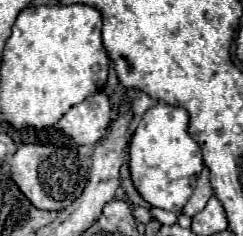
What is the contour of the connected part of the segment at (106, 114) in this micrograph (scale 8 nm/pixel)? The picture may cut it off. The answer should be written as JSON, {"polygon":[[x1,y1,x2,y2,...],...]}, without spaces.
{"polygon":[[94,93,82,103,74,105,60,121,58,127,72,137,78,145,96,145,110,125,110,99,106,93]]}

